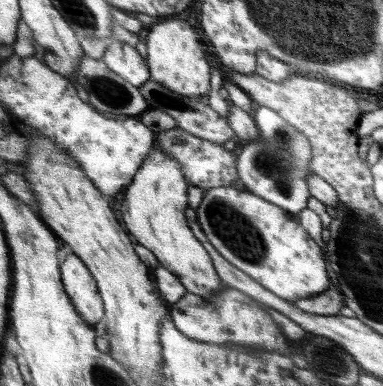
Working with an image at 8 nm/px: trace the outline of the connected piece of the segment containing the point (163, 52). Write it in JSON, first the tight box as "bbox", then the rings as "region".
{"bbox":[144,16,211,98],"region":[[[175,16],[173,20],[167,20],[167,22],[157,21],[157,24],[152,27],[144,40],[147,45],[146,63],[150,70],[150,80],[183,96],[206,98],[211,90],[209,85],[211,66],[209,66],[207,51],[201,42],[201,36],[195,33],[189,23],[181,19],[175,20]]]}

